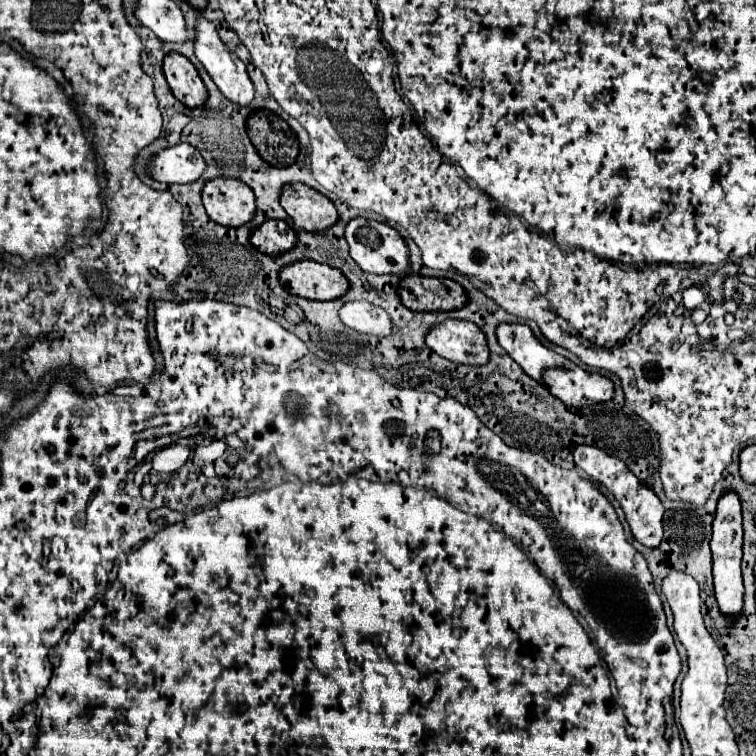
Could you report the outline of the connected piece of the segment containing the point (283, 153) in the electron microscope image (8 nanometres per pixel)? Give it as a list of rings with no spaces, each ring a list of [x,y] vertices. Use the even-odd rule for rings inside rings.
[[[266,108],[260,110],[258,120],[256,110],[250,112],[248,140],[256,148],[258,156],[276,168],[284,168],[286,164],[296,162],[296,156],[300,154],[300,140],[296,140],[296,132],[282,116]]]

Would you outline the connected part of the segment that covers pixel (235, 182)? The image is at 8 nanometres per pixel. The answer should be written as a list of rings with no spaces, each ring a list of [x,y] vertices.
[[[216,176],[202,188],[202,204],[208,216],[222,226],[242,226],[256,212],[254,192],[238,178]]]

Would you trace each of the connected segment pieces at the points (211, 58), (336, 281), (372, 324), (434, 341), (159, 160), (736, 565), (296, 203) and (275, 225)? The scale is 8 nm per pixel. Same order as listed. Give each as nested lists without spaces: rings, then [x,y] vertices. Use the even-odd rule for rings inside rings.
[[[198,14],[194,30],[196,30],[194,54],[196,54],[196,58],[204,64],[206,72],[210,74],[210,78],[214,80],[214,84],[218,86],[218,90],[220,90],[228,100],[232,100],[232,102],[236,102],[236,104],[250,104],[252,98],[254,98],[254,86],[252,86],[252,82],[250,82],[250,78],[248,78],[246,64],[220,40],[216,26],[214,26],[210,20],[206,20],[202,14]]]
[[[314,260],[286,264],[278,272],[278,280],[286,292],[308,300],[334,300],[348,290],[348,280],[340,270]]]
[[[346,302],[340,310],[338,310],[340,320],[362,334],[374,334],[374,336],[388,336],[392,334],[392,322],[390,316],[368,302]]]
[[[448,318],[434,324],[424,340],[432,352],[450,362],[468,366],[482,366],[488,362],[486,336],[468,320]]]
[[[176,144],[152,156],[146,174],[164,184],[190,184],[206,170],[204,158],[190,144]]]
[[[728,492],[718,500],[718,510],[716,510],[712,530],[714,530],[714,534],[710,540],[710,548],[712,548],[712,556],[714,556],[714,590],[716,590],[718,608],[726,618],[736,620],[744,606],[744,586],[742,586],[742,574],[740,574],[742,510],[740,510],[740,500],[734,492]]]
[[[294,182],[286,184],[280,192],[280,206],[292,218],[294,226],[304,228],[308,232],[324,230],[338,220],[338,212],[334,204],[314,188]]]
[[[266,220],[250,234],[250,244],[270,256],[278,256],[296,244],[296,232],[284,220]]]

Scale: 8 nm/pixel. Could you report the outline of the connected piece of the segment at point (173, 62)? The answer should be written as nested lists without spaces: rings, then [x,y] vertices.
[[[170,52],[164,58],[164,76],[168,80],[168,86],[172,90],[172,94],[188,108],[196,108],[202,106],[206,100],[206,88],[198,76],[198,70],[194,68],[194,64],[184,58],[178,52]]]

